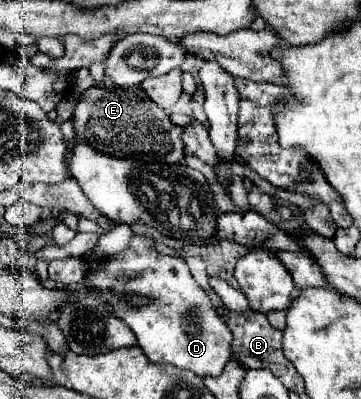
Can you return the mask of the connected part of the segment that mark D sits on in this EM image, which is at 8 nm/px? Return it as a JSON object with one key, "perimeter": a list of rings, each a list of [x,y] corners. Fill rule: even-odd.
{"perimeter":[[[134,235],[132,245],[124,253],[112,255],[110,263],[104,261],[96,269],[92,269],[84,281],[88,287],[100,291],[106,297],[106,301],[114,305],[116,315],[134,331],[134,335],[138,339],[138,347],[142,347],[142,351],[146,353],[146,357],[150,361],[168,363],[168,365],[174,365],[178,369],[194,371],[198,377],[218,377],[222,373],[224,365],[232,359],[232,331],[216,315],[208,295],[190,275],[188,265],[178,257],[156,253],[152,249],[152,243],[154,241],[150,237]],[[122,293],[138,293],[138,295],[150,297],[152,301],[144,307],[130,307],[130,305],[122,303],[122,299],[120,299]]]}

